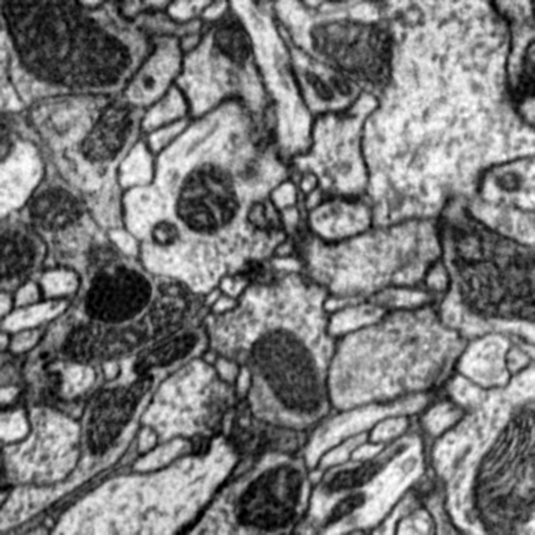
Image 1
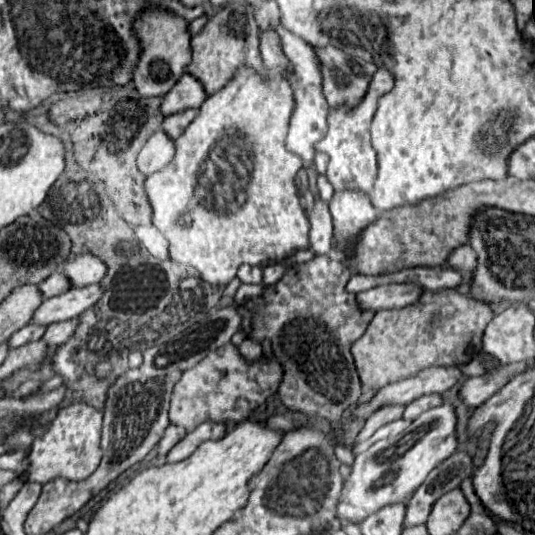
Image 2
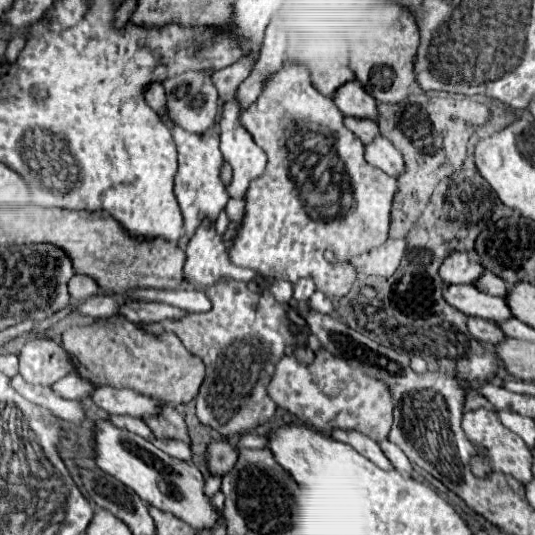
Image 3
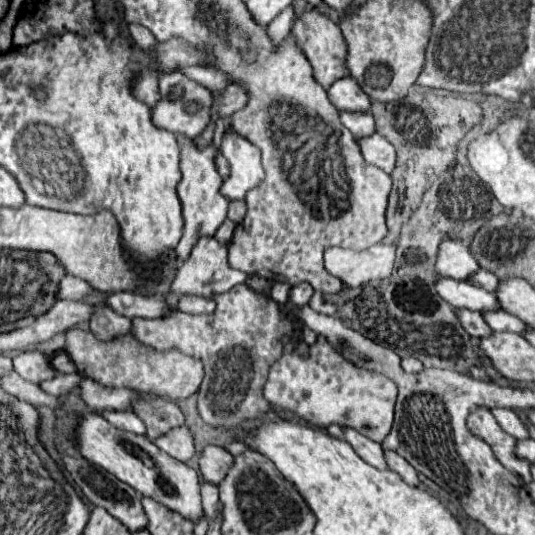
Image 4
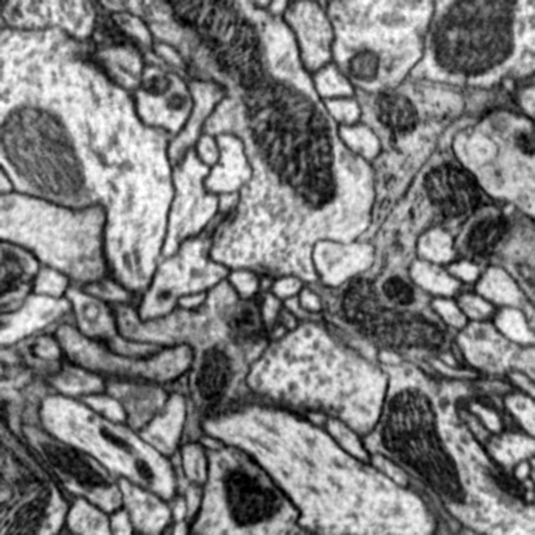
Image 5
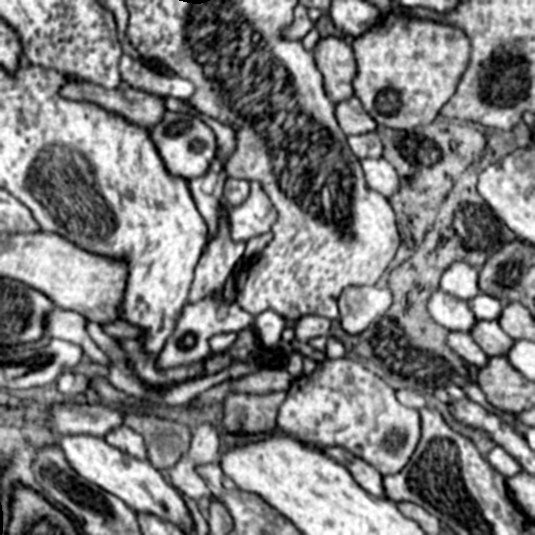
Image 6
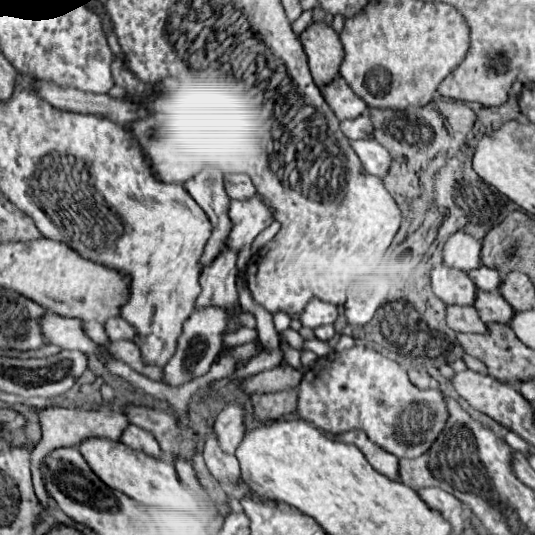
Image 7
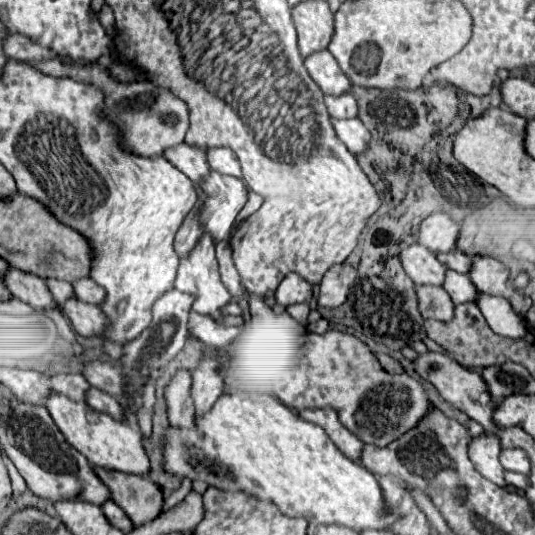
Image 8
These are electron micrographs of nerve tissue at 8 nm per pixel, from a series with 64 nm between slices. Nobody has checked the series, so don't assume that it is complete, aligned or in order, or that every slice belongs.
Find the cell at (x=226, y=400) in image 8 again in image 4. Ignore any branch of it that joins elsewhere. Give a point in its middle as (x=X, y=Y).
(x=370, y=512)

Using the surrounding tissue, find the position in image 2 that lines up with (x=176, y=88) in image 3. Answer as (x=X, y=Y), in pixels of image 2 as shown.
(x=367, y=69)

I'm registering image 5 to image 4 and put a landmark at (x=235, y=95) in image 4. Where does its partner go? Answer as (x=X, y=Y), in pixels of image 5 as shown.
(x=224, y=86)

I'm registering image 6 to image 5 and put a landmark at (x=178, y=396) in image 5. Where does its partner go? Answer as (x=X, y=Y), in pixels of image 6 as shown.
(x=205, y=437)

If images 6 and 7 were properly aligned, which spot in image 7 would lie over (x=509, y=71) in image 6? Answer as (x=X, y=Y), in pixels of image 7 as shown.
(x=500, y=47)

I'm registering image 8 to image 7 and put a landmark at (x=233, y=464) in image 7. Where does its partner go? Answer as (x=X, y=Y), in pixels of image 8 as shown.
(x=200, y=436)

